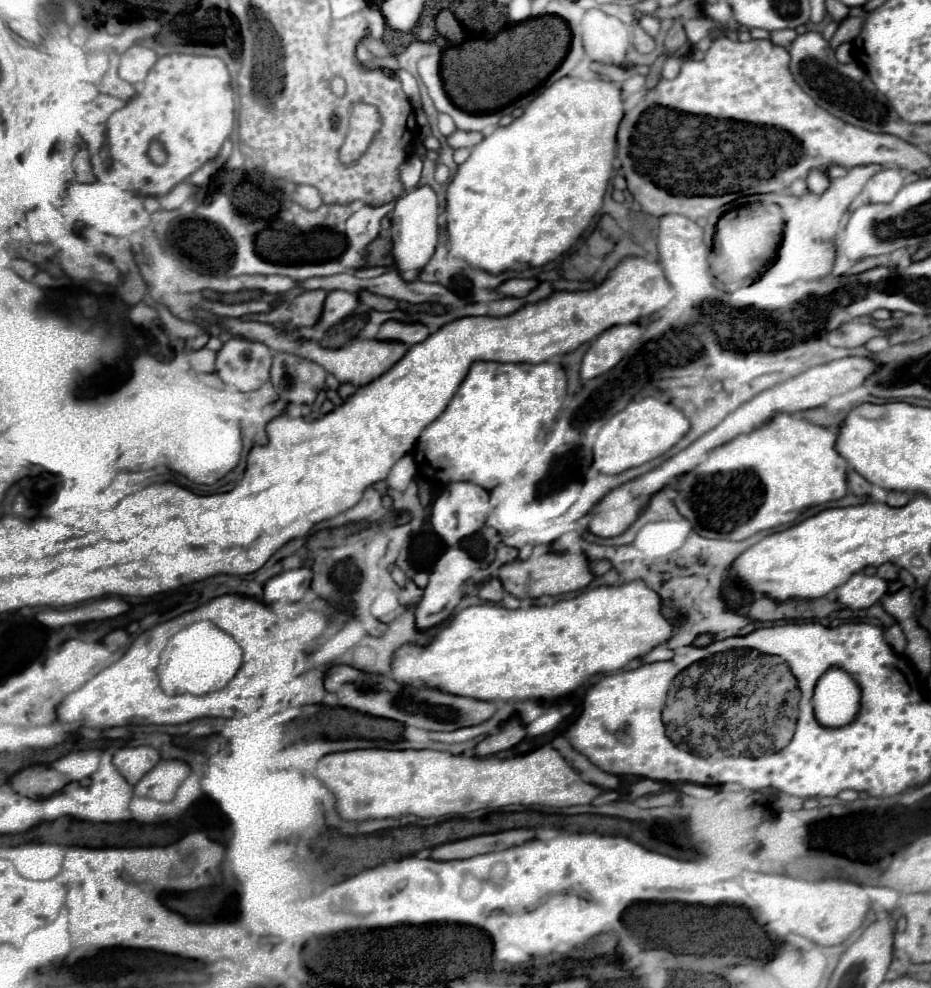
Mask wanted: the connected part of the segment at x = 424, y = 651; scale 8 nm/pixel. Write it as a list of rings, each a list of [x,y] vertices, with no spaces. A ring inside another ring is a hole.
[[[634,580],[628,584],[618,584],[618,586],[598,586],[592,588],[588,592],[582,592],[576,598],[570,600],[560,600],[554,606],[532,606],[532,608],[518,608],[518,610],[508,610],[508,608],[500,608],[498,604],[478,604],[478,606],[468,606],[464,610],[460,610],[452,622],[448,622],[434,638],[430,644],[422,646],[422,644],[402,644],[394,656],[392,656],[392,676],[394,680],[402,682],[402,684],[414,684],[416,688],[438,688],[442,692],[450,692],[456,696],[470,696],[476,700],[530,700],[530,698],[560,698],[566,694],[572,694],[576,688],[582,686],[582,682],[588,676],[594,674],[608,674],[614,670],[624,668],[630,660],[634,658],[642,658],[646,652],[650,652],[652,648],[656,648],[658,644],[664,644],[664,640],[668,640],[672,636],[672,628],[674,624],[670,620],[664,620],[660,614],[660,596],[650,590],[642,580]]]

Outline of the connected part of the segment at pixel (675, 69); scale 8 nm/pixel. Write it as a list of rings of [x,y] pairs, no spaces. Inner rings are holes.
[[[668,58],[666,64],[664,64],[664,68],[662,68],[662,76],[664,76],[664,78],[674,78],[674,76],[678,76],[680,66],[682,66],[682,60],[678,60],[678,58]]]

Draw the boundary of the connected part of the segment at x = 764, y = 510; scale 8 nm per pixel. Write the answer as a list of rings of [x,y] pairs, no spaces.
[[[776,414],[768,424],[750,434],[742,434],[732,442],[710,452],[708,460],[682,476],[676,484],[678,512],[692,524],[694,532],[704,538],[744,540],[756,532],[770,530],[794,522],[806,508],[846,496],[848,460],[836,452],[838,430],[816,426],[794,414]]]

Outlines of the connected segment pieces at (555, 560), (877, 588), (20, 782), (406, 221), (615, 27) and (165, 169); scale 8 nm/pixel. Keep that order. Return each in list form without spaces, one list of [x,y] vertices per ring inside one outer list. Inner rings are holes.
[[[544,554],[538,558],[528,558],[524,562],[514,560],[510,564],[504,564],[498,570],[498,578],[504,584],[504,590],[510,592],[516,598],[540,598],[540,596],[558,596],[574,590],[586,588],[594,574],[586,566],[584,556],[574,556],[574,554]]]
[[[854,574],[844,586],[836,590],[838,602],[850,610],[864,610],[876,604],[888,592],[888,582],[878,576]]]
[[[32,766],[16,776],[12,776],[10,786],[28,798],[50,798],[58,794],[64,786],[68,786],[72,778],[68,774],[60,774],[54,768],[44,768],[44,766]]]
[[[422,186],[414,192],[404,194],[396,200],[396,208],[392,212],[392,256],[396,262],[396,270],[404,282],[418,280],[418,272],[428,264],[438,244],[438,202],[436,192],[430,186]]]
[[[594,8],[588,10],[582,20],[582,42],[590,60],[622,66],[630,50],[630,32],[616,16]]]
[[[180,54],[180,56],[166,56],[160,58],[156,64],[154,76],[144,82],[144,90],[134,96],[128,106],[114,112],[106,122],[106,134],[100,136],[100,146],[108,144],[112,154],[112,170],[100,170],[100,180],[114,182],[118,188],[134,192],[138,196],[166,196],[176,184],[184,182],[190,174],[202,168],[208,160],[216,158],[226,138],[232,134],[234,128],[234,96],[230,86],[230,76],[226,72],[226,64],[214,56],[194,56],[194,54]],[[152,140],[160,140],[168,152],[166,164],[158,166],[152,164],[148,158],[148,144]]]

